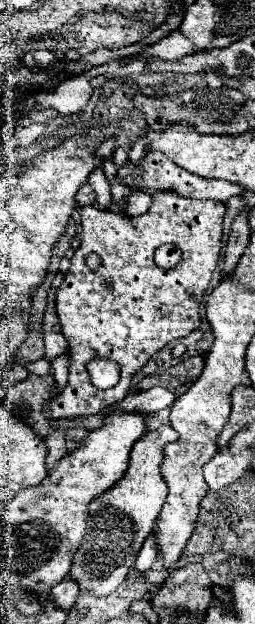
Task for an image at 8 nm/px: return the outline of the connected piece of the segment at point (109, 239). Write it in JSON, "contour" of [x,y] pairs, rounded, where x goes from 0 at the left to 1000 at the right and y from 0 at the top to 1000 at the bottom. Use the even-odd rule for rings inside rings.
{"contour":[[[675,306],[604,309],[580,341],[549,348],[494,348],[376,332],[314,335],[329,367],[322,389],[290,402],[290,412],[275,415],[275,431],[259,434],[259,447],[220,466],[220,502],[243,518],[243,534],[267,546],[267,617],[220,639],[196,643],[196,662],[212,671],[376,665],[431,649],[478,643],[502,633],[502,617],[518,604],[588,579],[604,566],[620,566],[667,546],[714,543],[784,524],[776,495],[816,463],[831,434],[855,425],[878,341],[886,329],[863,322],[745,319]],[[643,389],[675,389],[714,402],[714,415],[675,431],[635,431],[604,421],[604,402]],[[353,405],[384,405],[400,415],[400,425],[376,434],[353,434],[337,428],[329,415]],[[369,572],[424,572],[471,585],[471,611],[447,620],[400,627],[353,614],[337,585]]]}

